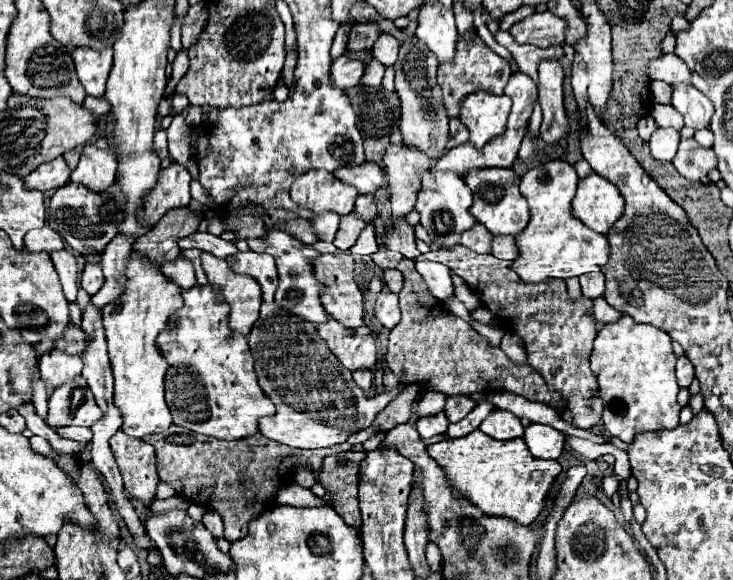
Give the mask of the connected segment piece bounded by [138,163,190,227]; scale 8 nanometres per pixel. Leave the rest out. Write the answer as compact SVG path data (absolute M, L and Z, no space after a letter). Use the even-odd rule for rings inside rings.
M170 163L170 167L160 171L156 189L148 191L144 197L144 203L140 207L140 217L146 225L156 225L158 219L174 209L174 207L182 207L190 203L190 173L184 165L176 165Z

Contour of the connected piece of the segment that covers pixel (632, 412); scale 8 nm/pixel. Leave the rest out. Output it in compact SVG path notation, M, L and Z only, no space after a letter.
M622 315L616 323L602 325L594 339L590 365L598 377L600 397L608 407L602 421L610 435L630 443L634 435L642 431L678 427L680 405L676 395L680 387L676 383L674 363L676 355L672 351L672 339L666 331L636 323L630 315Z

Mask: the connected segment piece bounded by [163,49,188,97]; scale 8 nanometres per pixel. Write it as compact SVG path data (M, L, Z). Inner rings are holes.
M180 49L180 51L176 53L174 61L172 61L172 78L171 80L169 79L167 83L164 97L174 93L180 77L182 77L186 71L188 71L188 53L186 53L186 49Z

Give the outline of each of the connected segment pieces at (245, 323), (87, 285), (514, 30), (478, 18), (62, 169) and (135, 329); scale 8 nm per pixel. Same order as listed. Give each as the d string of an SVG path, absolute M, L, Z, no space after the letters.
M202 253L202 267L216 295L230 305L230 327L242 335L248 335L262 305L258 281L234 273L224 259L214 257L212 253Z
M86 263L84 271L82 271L82 275L80 275L80 285L88 291L88 295L98 293L98 289L102 287L102 281L104 281L104 277L102 277L102 267L100 267L100 265L90 265L90 263Z
M544 11L534 13L510 27L510 35L516 39L516 43L530 43L536 47L552 47L562 45L566 37L568 23L566 19Z
M480 6L478 9L476 9L476 11L473 12L473 23L478 35L485 42L485 44L492 49L492 51L496 51L496 53L498 53L500 57L506 59L506 61L512 61L512 55L508 53L508 49L504 49L502 45L495 41L482 17L481 9L482 7Z
M56 157L56 161L38 165L38 169L34 169L24 179L24 185L28 189L48 191L48 189L58 189L60 185L66 185L68 181L70 181L70 167L64 161L64 157Z
M130 253L126 261L126 289L118 303L110 303L102 309L110 363L116 379L114 405L122 413L122 431L130 437L146 437L152 433L166 433L172 425L170 411L164 401L164 377L166 359L162 357L156 337L166 329L170 317L182 307L182 289L164 277L160 267L150 265L142 255Z

